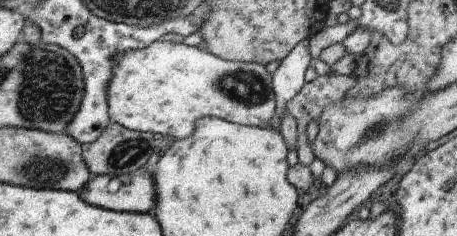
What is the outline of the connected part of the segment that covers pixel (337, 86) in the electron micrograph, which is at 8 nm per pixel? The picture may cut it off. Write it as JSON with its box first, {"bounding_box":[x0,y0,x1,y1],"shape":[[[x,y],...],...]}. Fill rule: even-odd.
{"bounding_box":[284,74,354,166],"shape":[[[333,74],[318,75],[312,82],[306,82],[284,104],[284,108],[297,124],[296,153],[298,164],[310,166],[314,160],[312,149],[306,139],[306,126],[310,120],[318,122],[320,112],[334,102],[343,99],[344,92],[354,86],[352,75],[336,76]]]}

